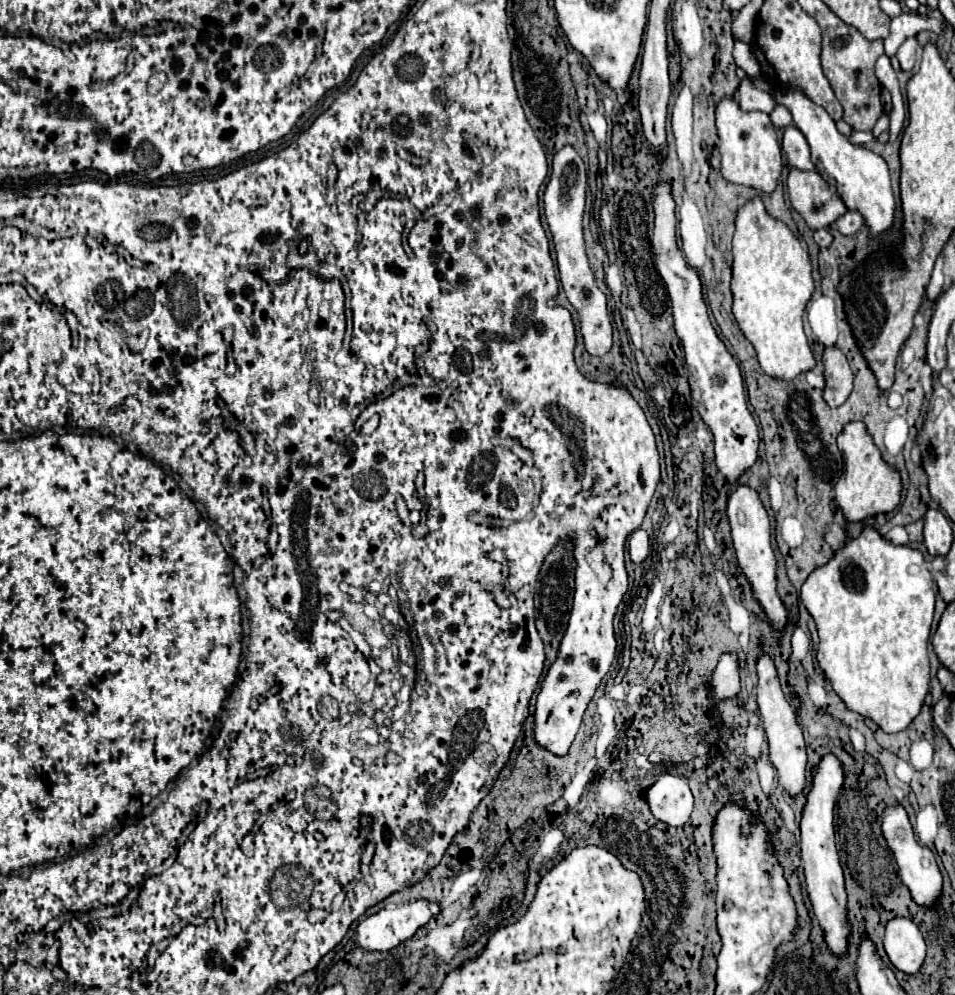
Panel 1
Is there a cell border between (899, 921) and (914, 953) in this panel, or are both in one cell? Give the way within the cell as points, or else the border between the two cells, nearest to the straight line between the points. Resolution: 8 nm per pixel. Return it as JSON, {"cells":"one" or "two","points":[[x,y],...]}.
{"cells":"one","points":[[903,939]]}

